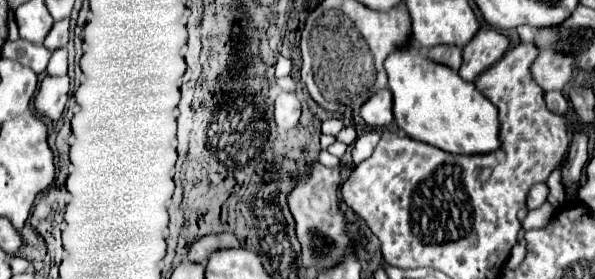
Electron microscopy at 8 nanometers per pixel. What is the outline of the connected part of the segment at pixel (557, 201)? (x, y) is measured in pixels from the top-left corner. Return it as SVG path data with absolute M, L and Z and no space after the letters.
M567 159L563 160L563 162L561 163L562 165L559 165L559 167L550 174L547 180L547 184L550 190L547 197L547 201L554 207L558 207L560 204L564 202L565 199L565 191L560 183L560 180L561 170L564 164L566 163L566 160Z

